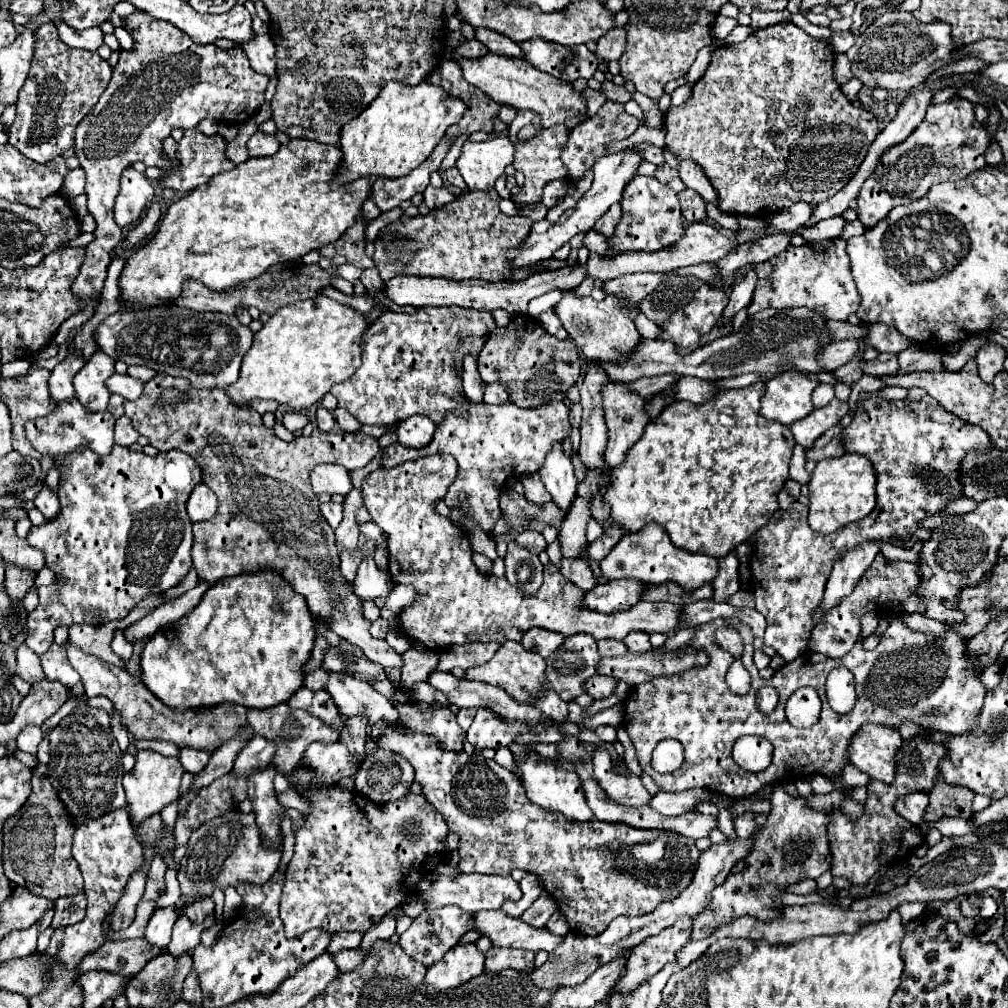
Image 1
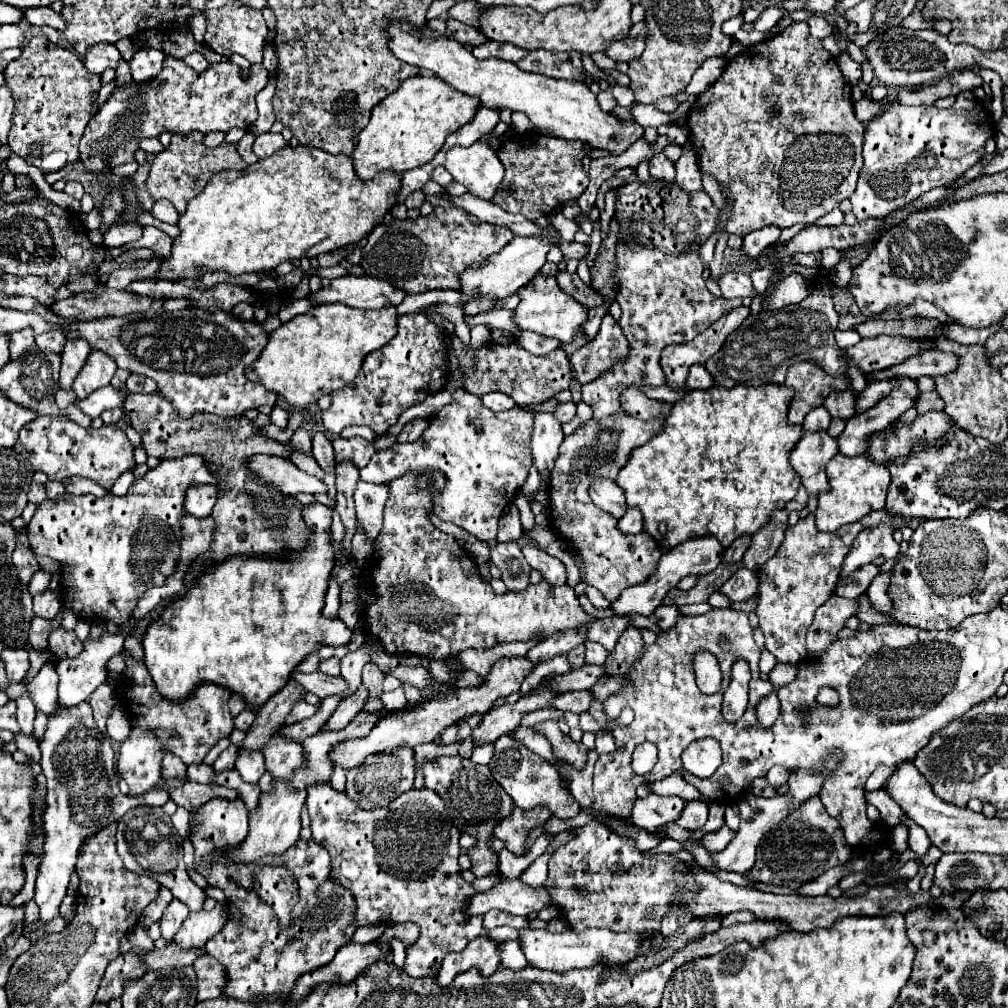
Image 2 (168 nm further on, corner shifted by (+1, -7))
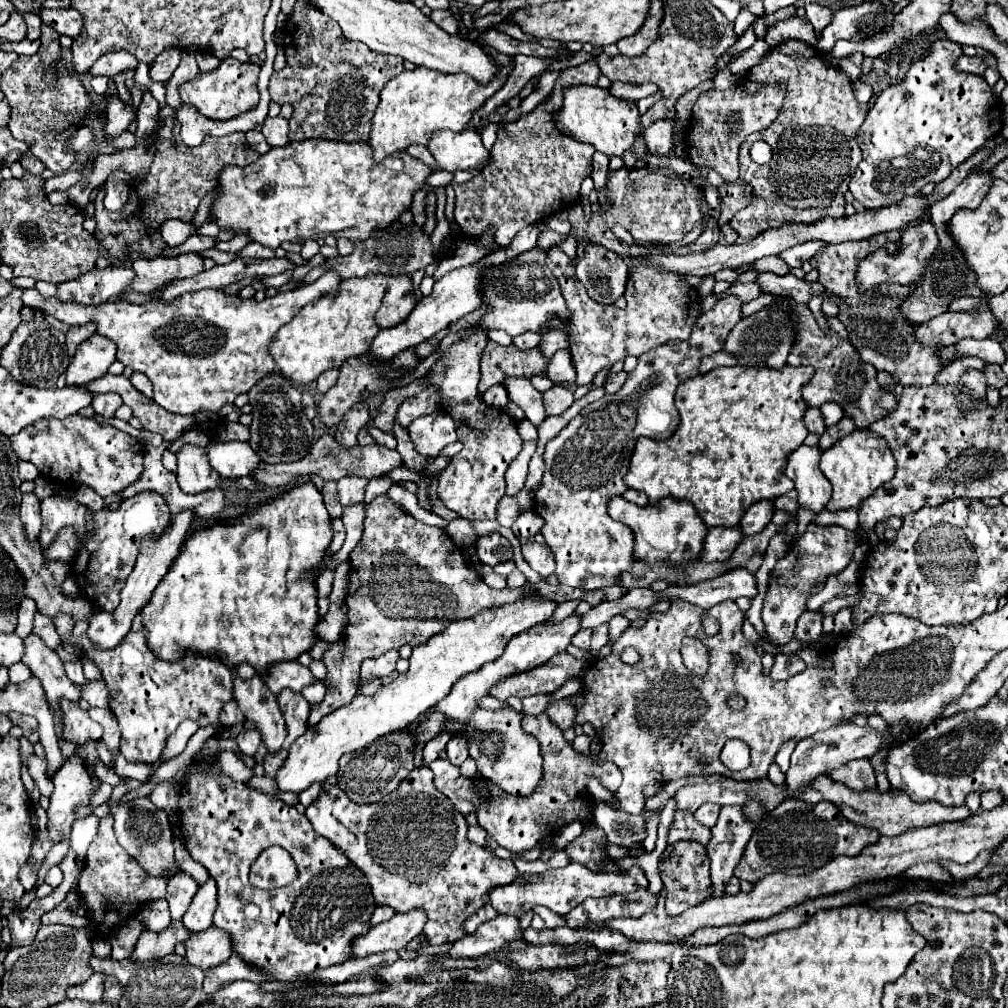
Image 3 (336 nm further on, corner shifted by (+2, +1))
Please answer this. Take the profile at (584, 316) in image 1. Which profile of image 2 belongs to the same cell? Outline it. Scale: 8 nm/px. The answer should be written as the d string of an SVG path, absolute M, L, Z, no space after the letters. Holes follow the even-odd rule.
M536 275L524 287L518 289L518 295L520 295L520 303L514 309L512 319L518 325L518 329L522 329L522 331L534 331L544 337L554 337L562 343L570 343L574 339L578 327L588 317L588 311L582 305L578 305L578 301L574 301L570 295L566 295L566 293L562 293L562 289L558 289L558 283L552 275Z

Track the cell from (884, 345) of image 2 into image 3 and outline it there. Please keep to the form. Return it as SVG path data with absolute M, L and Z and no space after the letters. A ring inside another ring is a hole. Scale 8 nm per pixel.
M983 307L977 315L971 313L941 313L933 321L915 325L915 337L929 347L949 347L961 339L985 339L997 329L991 309Z

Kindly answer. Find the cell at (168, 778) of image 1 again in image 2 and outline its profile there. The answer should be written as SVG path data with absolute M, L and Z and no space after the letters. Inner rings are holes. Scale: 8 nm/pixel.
M126 651L124 659L126 669L122 673L122 683L116 687L116 697L130 715L130 735L120 745L116 769L118 775L128 783L130 795L136 795L154 789L162 781L160 763L164 753L171 752L186 764L202 763L220 739L230 737L234 729L232 715L228 711L232 691L214 683L200 683L184 701L172 703L158 693L144 661L136 661Z

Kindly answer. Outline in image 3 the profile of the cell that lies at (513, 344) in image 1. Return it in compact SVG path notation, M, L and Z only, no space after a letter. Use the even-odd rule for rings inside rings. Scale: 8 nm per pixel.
M487 341L481 355L479 395L483 395L487 387L503 383L505 377L531 379L535 375L545 375L547 363L549 363L549 357L545 357L539 347L521 351L515 345L503 347L499 343Z

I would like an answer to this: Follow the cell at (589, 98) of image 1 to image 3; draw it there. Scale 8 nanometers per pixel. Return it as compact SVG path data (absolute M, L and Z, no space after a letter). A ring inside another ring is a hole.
M615 81L615 83L611 83L611 87L609 87L609 93L613 93L613 97L617 97L617 99L625 99L625 101L633 101L633 103L637 103L637 101L643 99L643 97L655 95L657 91L659 91L659 89L657 89L657 85L653 85L653 83L627 85L627 83Z

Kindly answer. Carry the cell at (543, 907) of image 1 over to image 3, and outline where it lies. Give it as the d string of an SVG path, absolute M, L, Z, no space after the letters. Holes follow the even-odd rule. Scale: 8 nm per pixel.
M545 906L534 907L533 911L543 919L545 922L545 928L547 929L555 929L557 927L566 926L566 921L563 916L555 914Z

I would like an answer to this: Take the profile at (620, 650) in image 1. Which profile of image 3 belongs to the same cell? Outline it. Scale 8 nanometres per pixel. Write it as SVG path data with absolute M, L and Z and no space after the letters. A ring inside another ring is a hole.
M581 629L581 631L577 631L571 643L573 643L575 647L583 649L583 651L589 651L589 647L591 647L591 645L589 645L589 643L591 643L591 631L589 631L589 629Z

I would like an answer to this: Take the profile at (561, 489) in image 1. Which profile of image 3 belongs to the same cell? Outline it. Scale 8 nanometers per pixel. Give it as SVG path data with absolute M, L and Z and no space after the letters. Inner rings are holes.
M507 377L505 379L505 389L509 393L509 399L515 401L523 411L525 417L539 427L547 419L543 395L531 385L529 379L519 379L519 377Z

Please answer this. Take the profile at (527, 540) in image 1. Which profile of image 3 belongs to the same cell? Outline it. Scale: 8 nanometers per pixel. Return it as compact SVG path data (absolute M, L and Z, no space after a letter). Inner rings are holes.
M527 541L521 545L521 551L531 569L535 569L541 577L549 577L555 571L555 557L547 545Z

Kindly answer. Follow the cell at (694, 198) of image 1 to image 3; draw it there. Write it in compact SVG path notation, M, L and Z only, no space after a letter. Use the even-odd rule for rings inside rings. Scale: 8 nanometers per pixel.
M735 181L731 185L721 185L719 187L719 195L721 195L721 215L719 215L719 225L729 223L729 219L743 209L745 205L749 205L751 199L751 187L745 181Z

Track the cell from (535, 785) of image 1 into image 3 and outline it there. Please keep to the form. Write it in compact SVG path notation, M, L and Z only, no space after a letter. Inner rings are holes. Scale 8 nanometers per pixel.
M475 709L467 723L445 721L443 713L433 713L429 719L421 721L419 731L413 733L411 737L415 743L427 743L443 729L447 729L451 733L459 733L459 731L467 733L469 735L469 755L477 761L477 771L487 781L493 781L493 785L501 787L503 791L519 795L519 797L527 797L541 783L543 757L541 757L541 747L537 745L537 739L521 729L521 719L523 719L523 715L513 709L503 709L503 711Z

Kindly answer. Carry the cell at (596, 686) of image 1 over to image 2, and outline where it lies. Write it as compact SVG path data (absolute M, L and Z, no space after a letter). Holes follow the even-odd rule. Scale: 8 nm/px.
M568 691L568 693L556 695L556 701L552 703L552 707L558 709L558 711L584 713L584 711L588 711L592 699L594 699L594 697L592 697L590 691Z

